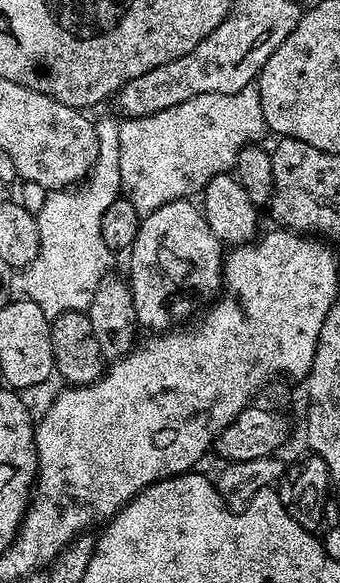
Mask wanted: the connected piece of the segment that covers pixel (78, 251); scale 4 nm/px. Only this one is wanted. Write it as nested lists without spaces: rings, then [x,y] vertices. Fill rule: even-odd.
[[[105,117],[96,120],[98,158],[93,168],[76,187],[50,190],[41,211],[36,215],[41,249],[37,259],[25,271],[25,291],[28,300],[37,303],[52,321],[69,311],[84,312],[91,305],[101,281],[110,272],[114,252],[102,235],[105,211],[122,194],[120,175],[119,121]]]

